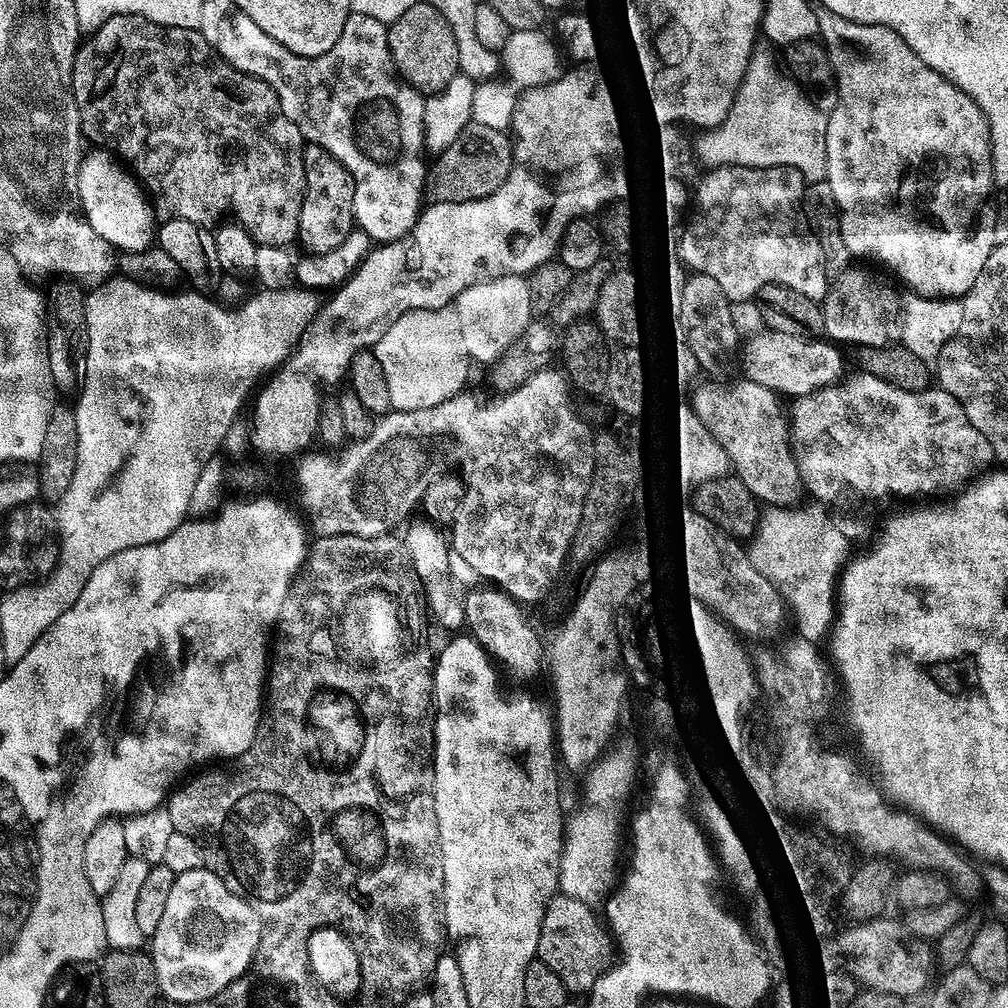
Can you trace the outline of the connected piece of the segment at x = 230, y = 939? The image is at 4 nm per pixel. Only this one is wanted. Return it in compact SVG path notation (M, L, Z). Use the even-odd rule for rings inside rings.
M210 869L175 873L162 918L150 938L159 995L180 1006L214 998L251 969L261 931L262 925L250 906Z

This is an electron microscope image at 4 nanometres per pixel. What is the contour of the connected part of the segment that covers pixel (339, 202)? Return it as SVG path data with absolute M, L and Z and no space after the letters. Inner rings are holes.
M305 143L304 145L304 197L302 198L302 210L300 219L295 221L294 228L300 235L300 244L305 253L313 256L321 256L323 252L334 250L334 246L339 246L346 242L346 238L354 231L354 221L352 211L354 210L354 182L350 170L338 162L322 146Z

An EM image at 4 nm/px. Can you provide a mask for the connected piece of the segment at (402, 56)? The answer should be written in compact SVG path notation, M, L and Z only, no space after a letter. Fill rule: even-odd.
M414 2L394 23L387 25L388 49L400 79L424 94L444 87L456 71L455 40L446 18L425 2Z

